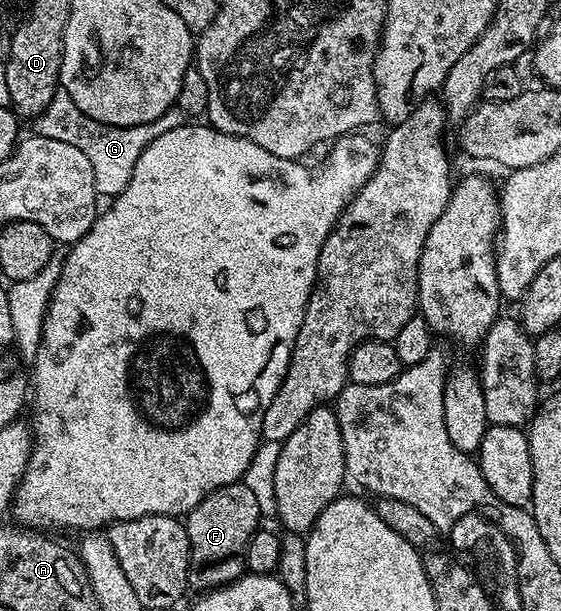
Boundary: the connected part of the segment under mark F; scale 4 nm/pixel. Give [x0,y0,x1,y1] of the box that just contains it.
[183,480,263,591]

